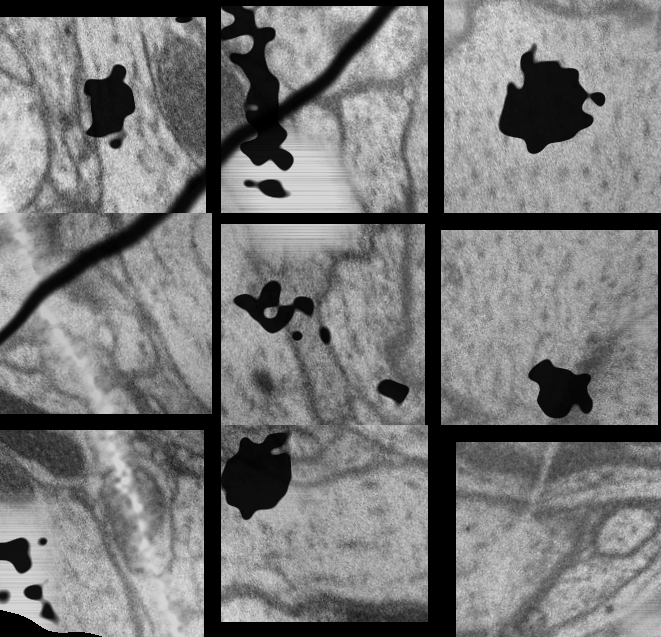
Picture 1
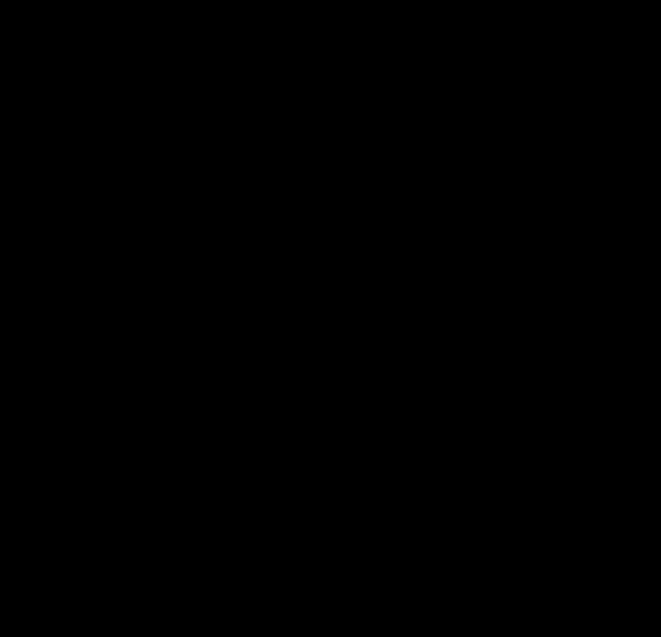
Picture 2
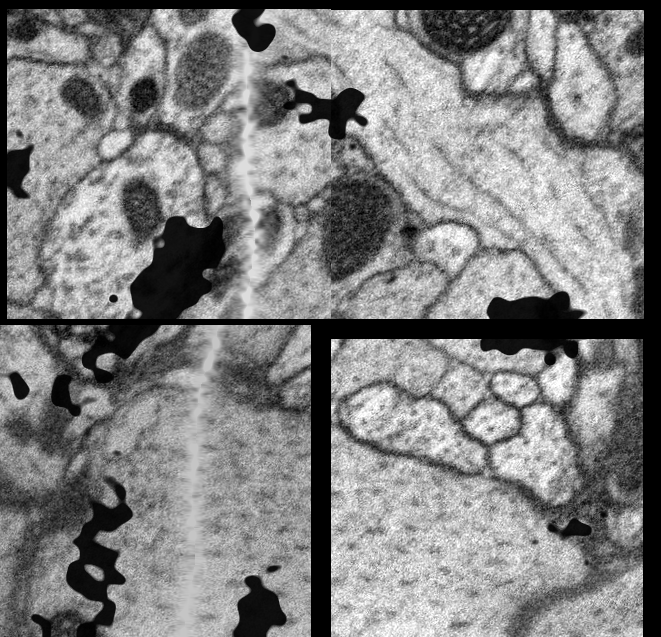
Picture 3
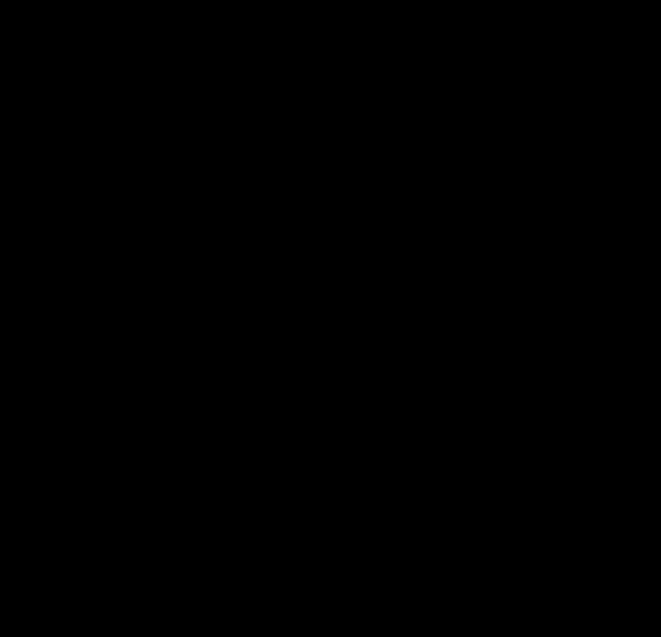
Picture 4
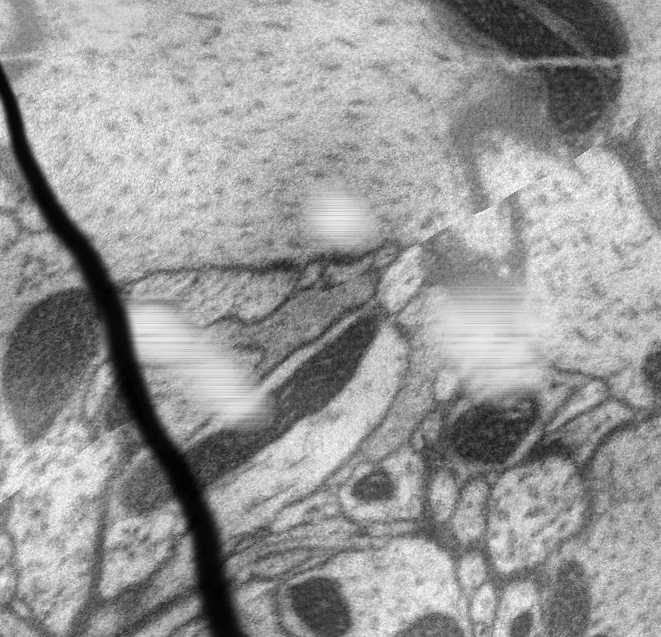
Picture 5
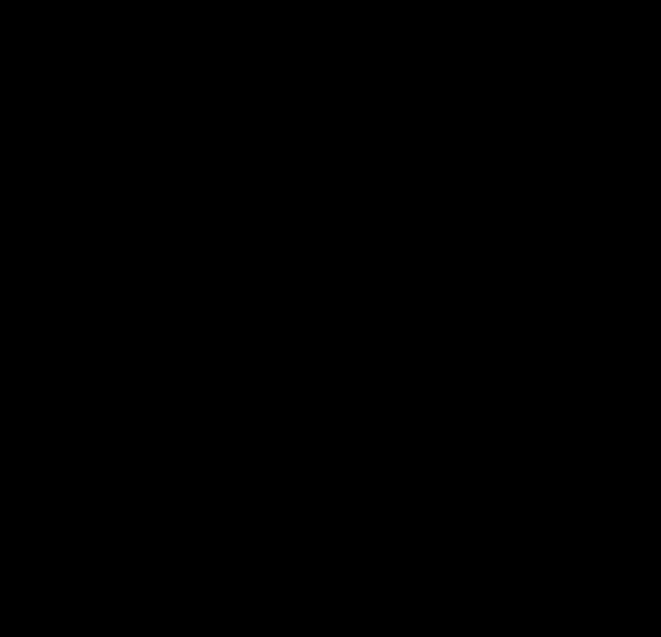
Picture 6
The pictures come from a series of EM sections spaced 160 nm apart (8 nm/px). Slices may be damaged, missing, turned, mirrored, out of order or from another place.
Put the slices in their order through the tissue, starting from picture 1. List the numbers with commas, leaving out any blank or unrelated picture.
1, 5, 3

